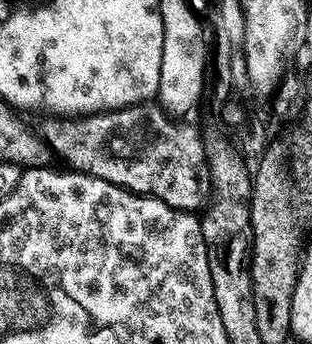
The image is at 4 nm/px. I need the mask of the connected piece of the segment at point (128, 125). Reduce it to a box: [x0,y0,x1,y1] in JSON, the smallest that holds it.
[40,102,207,211]

